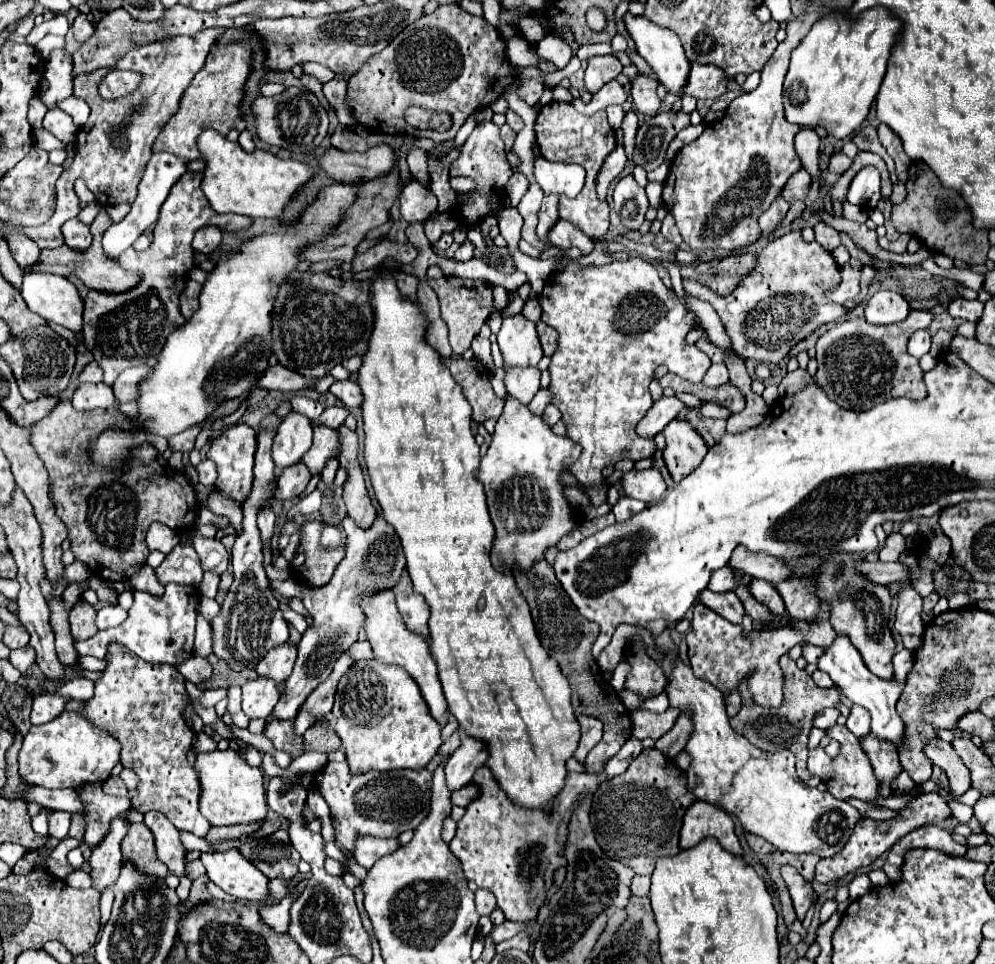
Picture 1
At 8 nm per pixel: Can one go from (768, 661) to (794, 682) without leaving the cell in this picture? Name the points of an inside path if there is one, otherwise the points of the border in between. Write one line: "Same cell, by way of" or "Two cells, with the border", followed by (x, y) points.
Two cells, with the border (762, 707), (779, 708), (783, 704), (785, 698), (785, 694), (783, 691), (784, 677), (781, 666), (779, 665), (779, 659), (783, 655), (788, 654)

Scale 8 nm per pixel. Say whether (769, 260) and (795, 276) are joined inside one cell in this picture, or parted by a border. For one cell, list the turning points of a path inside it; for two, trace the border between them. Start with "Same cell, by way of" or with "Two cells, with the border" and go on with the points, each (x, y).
Same cell, by way of (780, 279)

